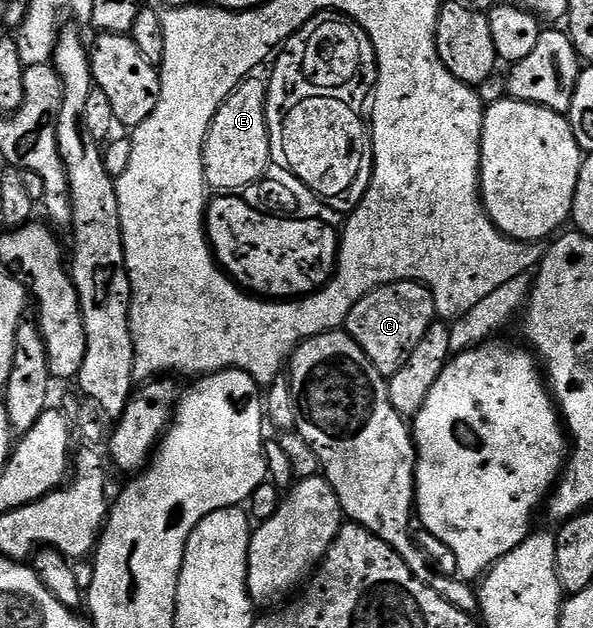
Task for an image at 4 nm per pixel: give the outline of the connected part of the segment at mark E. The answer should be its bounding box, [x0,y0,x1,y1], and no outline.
[202,76,268,190]

